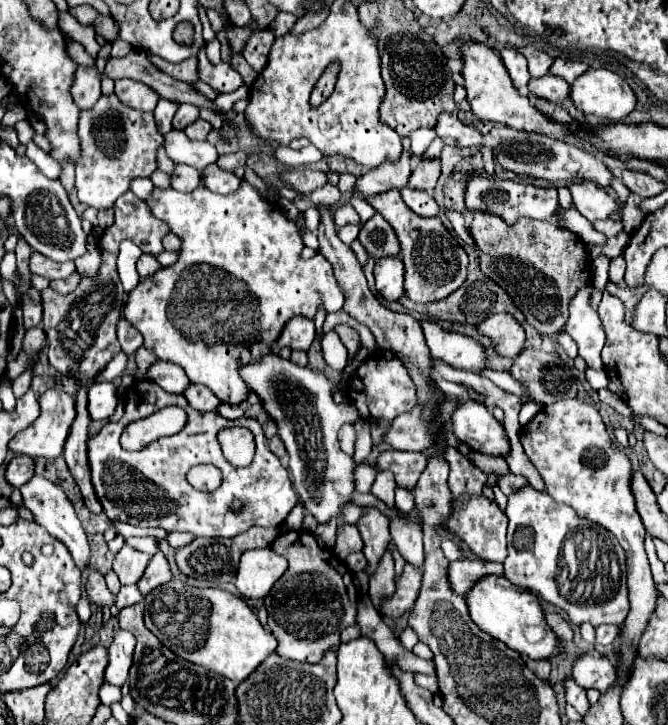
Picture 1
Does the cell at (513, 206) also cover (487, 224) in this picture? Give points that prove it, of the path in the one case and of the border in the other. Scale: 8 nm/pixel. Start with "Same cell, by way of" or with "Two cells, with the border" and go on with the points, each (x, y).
Two cells, with the border (472, 213), (489, 212), (490, 214), (501, 216), (502, 220), (511, 225), (515, 224), (520, 218), (547, 220), (556, 213)

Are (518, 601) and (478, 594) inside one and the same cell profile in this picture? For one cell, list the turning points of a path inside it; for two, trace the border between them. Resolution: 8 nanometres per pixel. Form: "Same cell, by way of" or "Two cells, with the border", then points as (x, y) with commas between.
Same cell, by way of (498, 599)

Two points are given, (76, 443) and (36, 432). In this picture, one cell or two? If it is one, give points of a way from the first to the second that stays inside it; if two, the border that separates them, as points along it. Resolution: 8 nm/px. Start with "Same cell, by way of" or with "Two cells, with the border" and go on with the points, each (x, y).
Two cells, with the border (63, 455), (64, 444), (66, 443), (66, 440), (69, 438), (72, 424), (76, 419), (75, 395)

